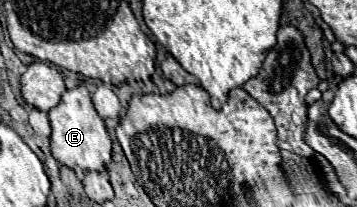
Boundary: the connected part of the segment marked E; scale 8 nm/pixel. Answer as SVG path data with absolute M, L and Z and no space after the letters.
M79 85L71 91L65 91L61 103L49 111L51 121L51 153L53 157L69 167L69 169L83 169L83 171L105 171L111 163L111 139L105 129L103 119L97 115L91 95L85 85Z

